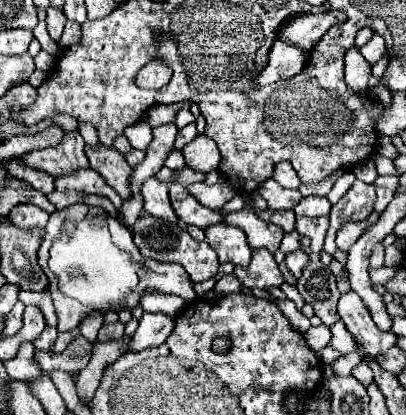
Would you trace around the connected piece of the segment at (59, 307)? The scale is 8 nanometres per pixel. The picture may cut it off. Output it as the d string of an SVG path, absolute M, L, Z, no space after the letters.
M58 212L50 216L45 228L44 242L38 252L38 260L40 260L40 266L46 270L46 274L50 268L50 272L56 278L56 290L62 294L62 296L58 296L58 292L52 294L58 318L58 326L56 326L58 332L68 332L78 328L82 318L92 310L106 312L110 308L120 310L122 306L134 308L144 288L152 288L164 294L176 294L176 296L182 296L186 302L194 302L198 298L198 294L192 288L194 284L190 282L190 278L186 276L186 270L180 264L168 264L158 260L134 262L128 252L112 244L108 226L106 224L96 226L92 216L76 224L68 242L54 240L58 239Z

